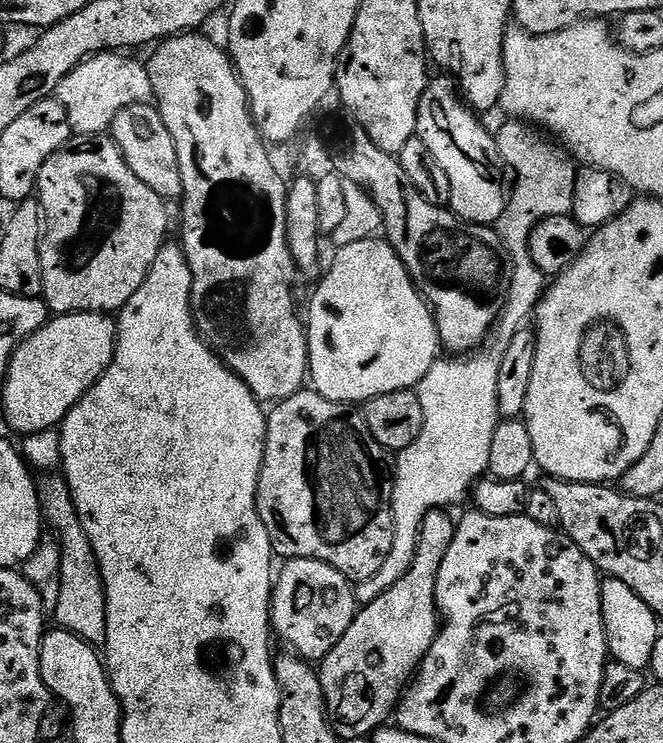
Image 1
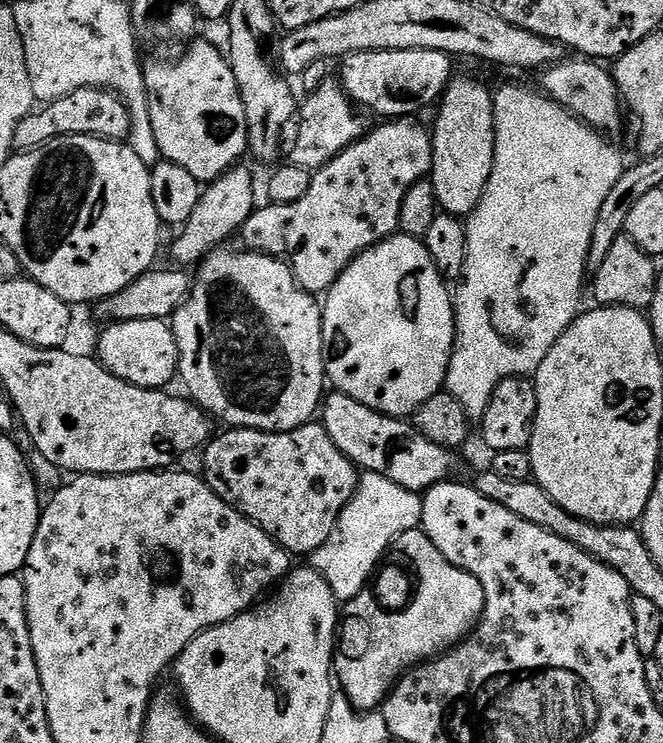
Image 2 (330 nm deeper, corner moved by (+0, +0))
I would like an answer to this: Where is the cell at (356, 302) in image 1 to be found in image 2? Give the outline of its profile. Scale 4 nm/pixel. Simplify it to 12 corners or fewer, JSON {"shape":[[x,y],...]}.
{"shape":[[388,236],[322,300],[331,387],[408,418],[445,387],[453,293]]}

